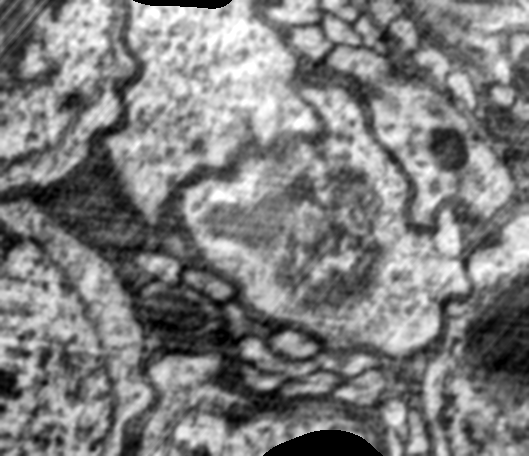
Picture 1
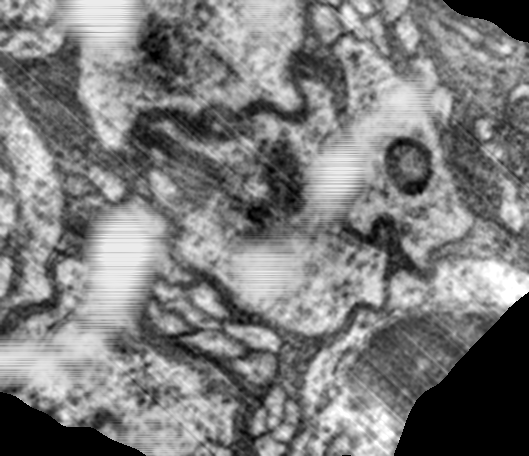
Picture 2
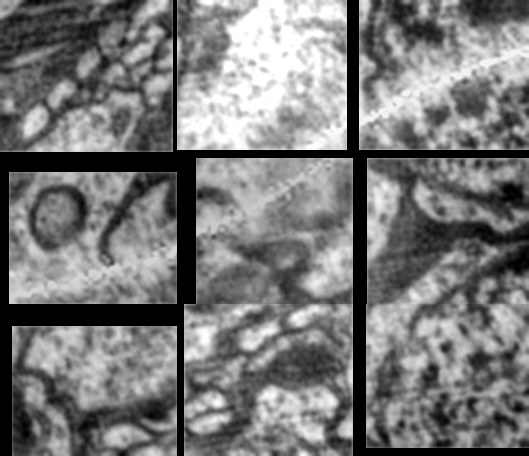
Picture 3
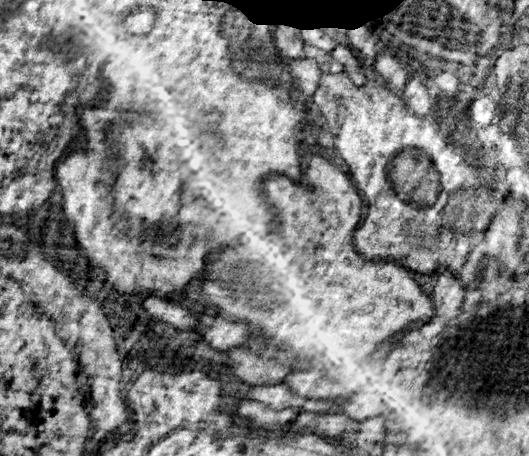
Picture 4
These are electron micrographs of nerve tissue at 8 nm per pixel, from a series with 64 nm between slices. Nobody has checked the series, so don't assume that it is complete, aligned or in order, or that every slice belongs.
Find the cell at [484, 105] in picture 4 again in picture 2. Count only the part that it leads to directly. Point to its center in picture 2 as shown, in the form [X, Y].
[484, 131]

